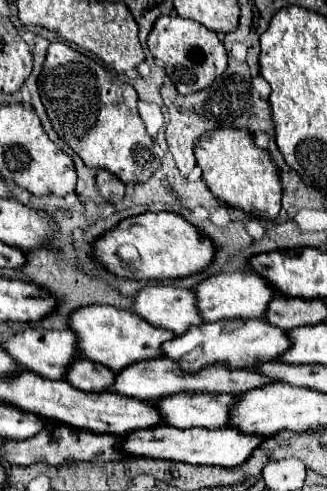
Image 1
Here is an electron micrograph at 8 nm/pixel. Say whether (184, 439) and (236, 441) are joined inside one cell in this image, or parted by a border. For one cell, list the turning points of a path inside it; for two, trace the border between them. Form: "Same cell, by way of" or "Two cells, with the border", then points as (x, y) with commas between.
Same cell, by way of (199, 446)

